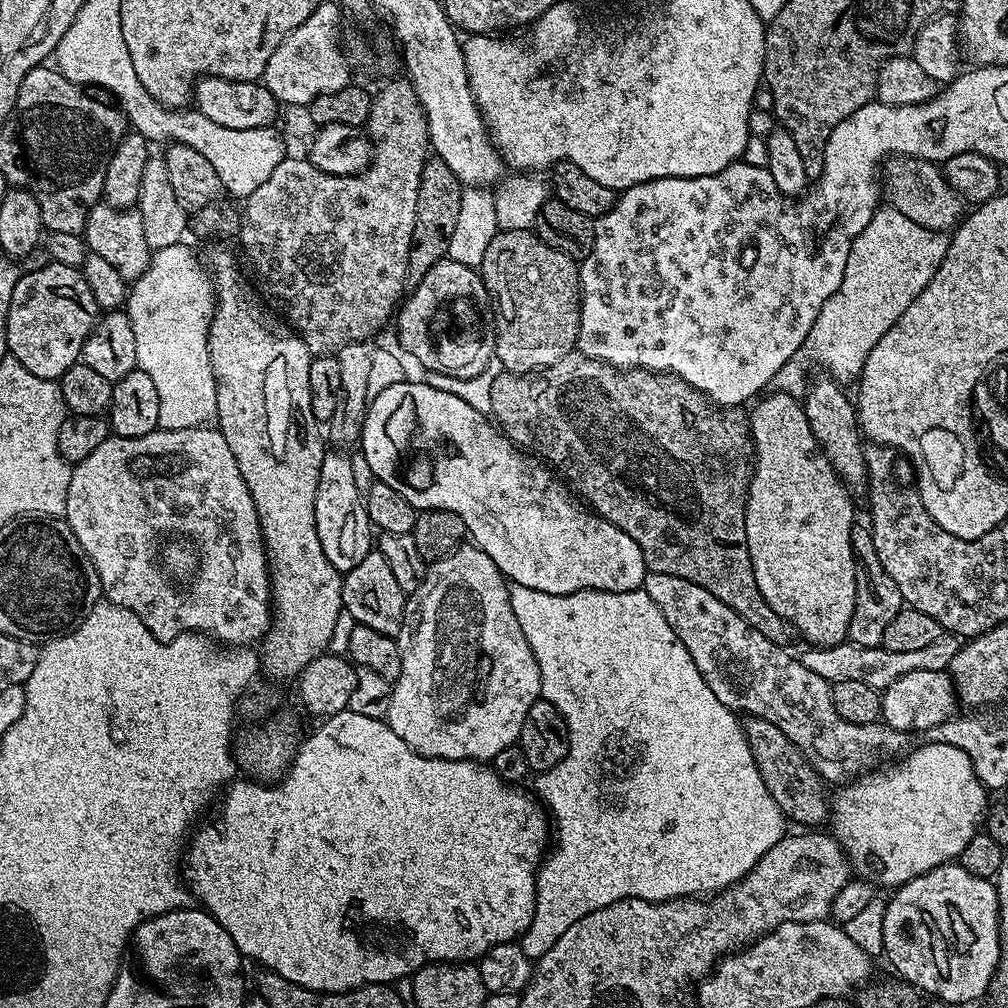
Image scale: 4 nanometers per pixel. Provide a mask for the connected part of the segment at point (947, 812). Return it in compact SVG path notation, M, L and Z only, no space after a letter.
M924 742L920 746L913 747L903 759L891 766L865 772L837 787L840 789L831 797L830 832L844 847L849 865L857 877L872 878L876 872L884 884L899 886L910 882L938 866L953 863L962 850L966 850L966 842L970 842L985 823L990 808L990 792L977 778L970 758L952 745Z

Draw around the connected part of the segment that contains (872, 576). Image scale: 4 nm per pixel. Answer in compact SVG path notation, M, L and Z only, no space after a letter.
M857 522L852 526L852 553L856 559L856 597L854 598L854 618L850 618L848 640L858 646L879 648L882 645L882 634L886 634L886 626L890 626L894 614L905 607L898 586L894 586L894 578L886 574L882 562L878 558L878 550L874 550L871 527Z

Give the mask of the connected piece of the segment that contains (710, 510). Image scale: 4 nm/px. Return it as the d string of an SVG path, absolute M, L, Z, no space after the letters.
M573 350L566 354L561 361L554 362L549 368L533 372L531 375L501 374L492 382L489 392L492 404L491 415L500 431L521 449L527 450L529 453L537 452L537 454L532 454L539 457L541 461L543 461L542 459L549 460L561 472L557 473L575 489L579 499L587 504L596 515L606 518L614 526L618 526L618 530L630 534L630 538L634 538L634 542L638 542L638 550L642 550L644 566L648 572L674 574L678 578L686 578L690 582L702 586L702 590L710 590L710 594L714 594L714 598L726 602L726 606L730 606L730 610L734 610L747 624L754 626L754 630L758 630L758 634L770 638L770 642L774 642L779 648L788 648L795 640L798 640L798 633L793 624L786 622L786 618L774 614L774 610L770 610L770 602L766 602L766 598L762 598L762 590L758 590L758 582L754 578L754 566L750 562L750 550L746 542L746 502L748 501L748 487L752 481L754 453L750 416L743 407L719 407L713 404L708 397L703 396L697 388L669 373L645 372L642 368L621 370L613 364L603 364L601 360L584 356L578 350Z

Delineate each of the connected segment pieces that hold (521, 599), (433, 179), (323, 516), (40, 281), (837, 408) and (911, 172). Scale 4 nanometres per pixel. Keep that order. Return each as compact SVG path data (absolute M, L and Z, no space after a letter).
M512 584L508 590L510 606L514 610L514 618L518 618L518 626L522 626L522 634L526 634L526 642L530 642L530 650L534 650L534 658L540 671L540 694L562 714L568 727L568 753L558 766L548 772L539 773L535 777L535 795L541 805L550 813L554 825L554 847L545 855L541 865L536 869L536 909L530 926L520 937L520 949L535 962L574 926L586 914L594 910L602 910L619 900L683 900L685 898L708 898L726 888L737 884L751 868L786 834L786 817L784 811L770 798L770 790L766 790L766 782L762 782L762 774L758 774L758 766L754 762L754 754L750 754L750 746L746 742L744 728L737 713L722 706L718 698L714 698L714 690L706 686L706 678L694 666L694 658L682 646L678 634L662 618L662 610L654 606L654 598L642 590L634 592L575 592L574 594L546 594L542 590L530 590L530 586Z
M439 158L429 159L422 170L422 178L418 186L418 210L414 218L414 234L410 242L408 255L407 279L411 283L421 280L439 260L448 255L450 237L454 234L454 225L458 223L458 210L462 207L464 188L460 180Z
M325 451L322 470L318 474L314 522L318 526L318 542L322 542L322 551L342 574L354 570L354 566L358 566L358 562L362 562L362 558L366 558L366 554L373 551L374 529L368 520L365 497L358 490L358 486L354 486L352 458L347 451Z
M45 264L45 268L25 271L14 286L6 318L6 342L10 355L18 358L30 374L59 381L62 373L81 359L86 338L98 319L98 309L80 268Z
M831 374L811 377L806 388L806 399L803 401L804 413L810 422L810 430L816 441L820 443L820 449L826 454L826 458L834 466L834 470L840 476L840 482L853 493L863 493L868 487L868 471L864 461L864 445L860 431L860 423L856 417L855 403L850 399L845 389Z
M896 158L887 165L887 168L887 203L902 214L906 214L906 218L910 218L910 222L918 222L918 226L926 226L935 232L948 232L955 229L965 219L965 197L953 190L943 171L933 161Z

